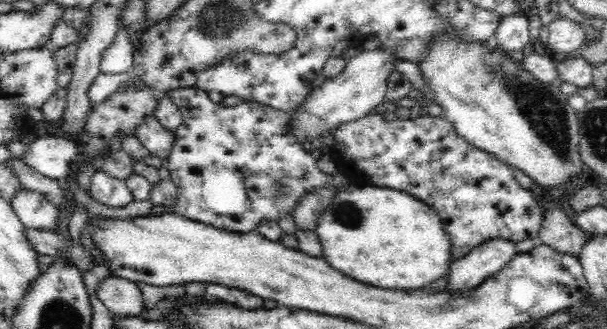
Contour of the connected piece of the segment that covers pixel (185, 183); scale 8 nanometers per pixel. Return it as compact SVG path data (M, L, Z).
M197 86L188 89L178 87L161 95L170 98L170 102L178 106L182 116L182 123L174 131L174 143L167 166L171 173L170 180L177 185L178 195L174 206L156 206L150 214L152 216L178 214L218 230L248 234L260 221L278 221L278 217L290 213L297 207L302 195L316 187L348 185L348 178L341 173L328 175L318 169L317 160L302 148L294 134L290 134L287 112L258 102L242 102L232 106L217 104L210 100L207 92L199 90Z

